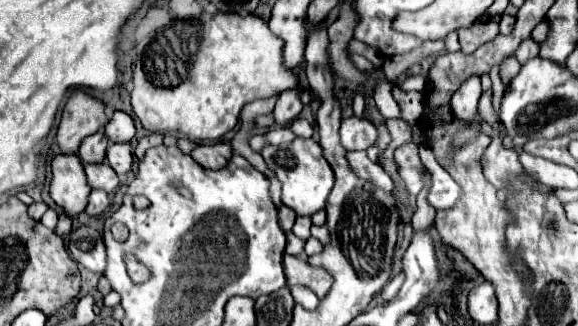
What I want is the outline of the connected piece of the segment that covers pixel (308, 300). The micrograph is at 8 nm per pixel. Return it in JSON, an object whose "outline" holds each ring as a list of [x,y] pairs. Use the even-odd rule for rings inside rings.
{"outline":[[[289,286],[291,288],[291,294],[295,298],[295,302],[301,302],[303,308],[307,310],[315,310],[317,304],[319,304],[319,298],[305,286]]]}

